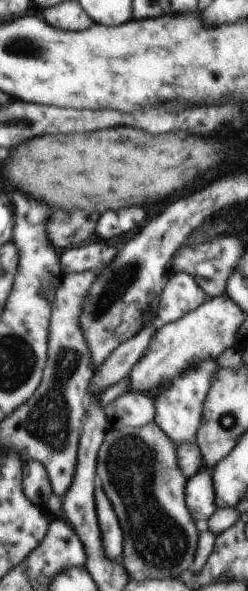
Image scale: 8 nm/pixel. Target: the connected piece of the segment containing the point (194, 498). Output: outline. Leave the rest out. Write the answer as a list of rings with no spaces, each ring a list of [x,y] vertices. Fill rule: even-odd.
[[[199,470],[185,484],[185,503],[194,520],[203,526],[216,511],[214,483],[211,473]]]

